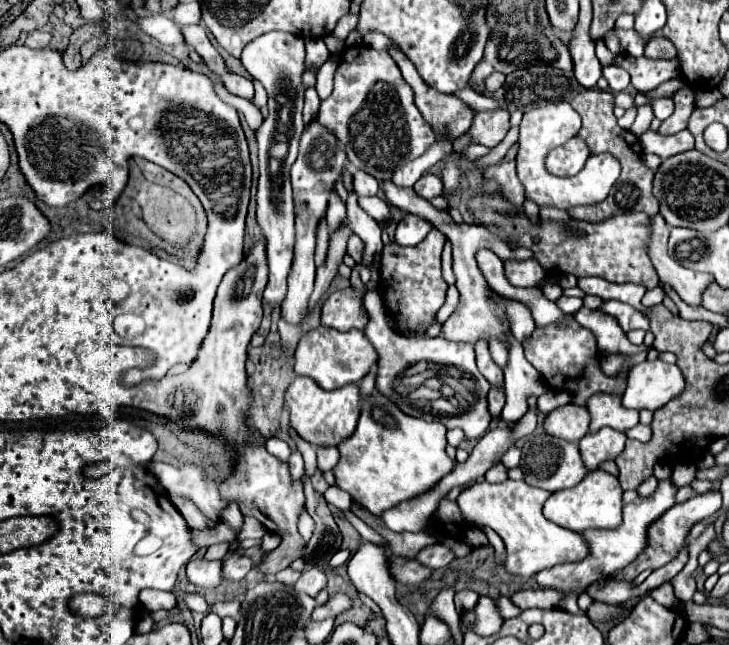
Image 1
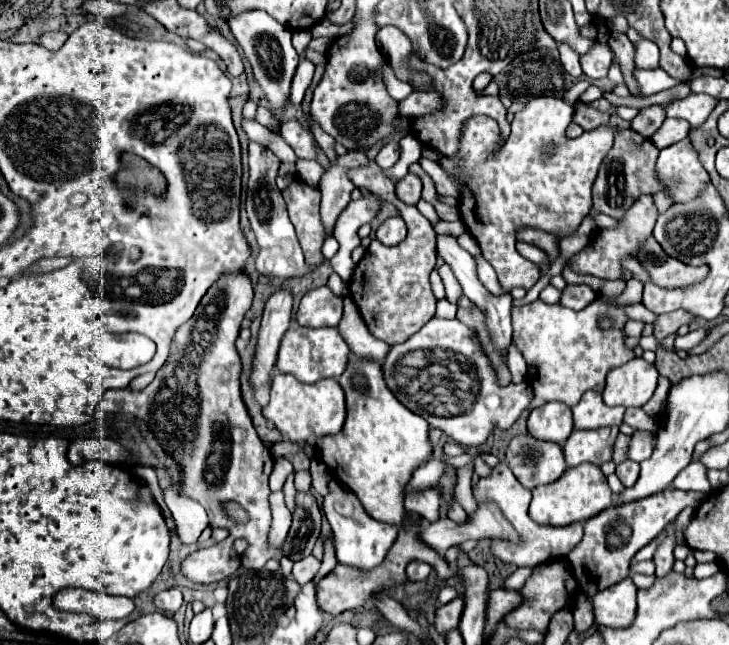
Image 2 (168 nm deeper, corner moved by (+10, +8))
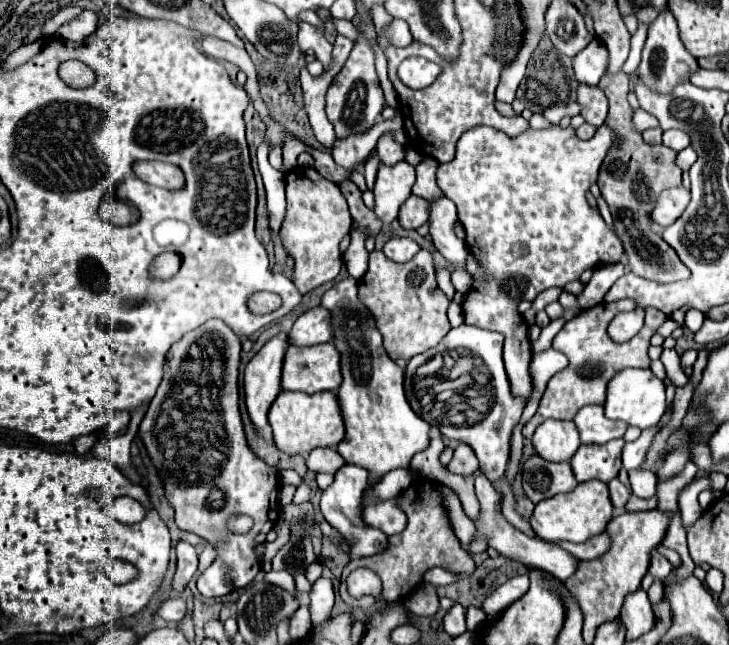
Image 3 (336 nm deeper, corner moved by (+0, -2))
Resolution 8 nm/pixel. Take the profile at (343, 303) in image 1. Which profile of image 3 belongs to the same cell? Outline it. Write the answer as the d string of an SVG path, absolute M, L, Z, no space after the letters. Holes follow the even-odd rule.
M323 307L305 311L291 327L287 335L289 345L319 345L331 341L329 313Z

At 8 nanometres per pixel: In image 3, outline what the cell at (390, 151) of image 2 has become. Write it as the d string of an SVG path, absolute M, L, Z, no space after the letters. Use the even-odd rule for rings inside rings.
M383 133L377 143L377 153L385 165L393 165L405 159L405 149L399 145L391 133Z

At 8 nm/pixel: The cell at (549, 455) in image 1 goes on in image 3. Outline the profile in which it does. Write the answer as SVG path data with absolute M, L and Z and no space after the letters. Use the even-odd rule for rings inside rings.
M533 455L523 465L523 491L533 501L539 503L557 493L569 493L577 487L577 479L569 463L549 463L539 455Z

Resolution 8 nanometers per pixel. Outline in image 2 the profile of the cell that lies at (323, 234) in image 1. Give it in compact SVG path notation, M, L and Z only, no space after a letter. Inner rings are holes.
M297 179L293 181L293 185L289 185L289 189L283 191L283 197L287 203L289 219L301 243L305 263L309 265L321 263L323 237L321 237L321 219L319 219L319 201L321 201L319 189L309 187L301 179Z

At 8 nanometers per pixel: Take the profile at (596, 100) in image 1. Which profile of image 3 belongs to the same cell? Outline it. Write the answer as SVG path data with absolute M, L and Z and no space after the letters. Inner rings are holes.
M603 75L597 87L609 99L609 113L605 117L605 125L617 131L619 141L609 149L607 157L599 169L599 189L605 201L609 203L613 225L619 241L625 247L627 269L639 277L657 281L657 283L673 283L689 277L689 269L681 263L675 249L665 243L659 235L651 231L651 211L657 203L661 191L681 185L681 169L675 165L677 151L665 145L647 145L643 143L641 133L633 125L633 107L627 101L627 93L631 89L629 75Z

